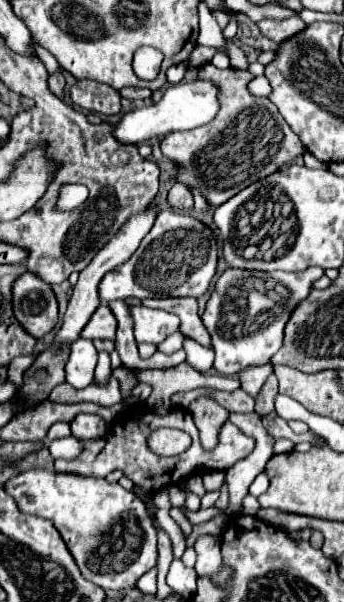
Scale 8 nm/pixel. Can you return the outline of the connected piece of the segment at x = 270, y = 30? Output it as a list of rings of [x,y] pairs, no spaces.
[[[294,16],[288,20],[260,20],[258,28],[266,38],[274,40],[276,44],[282,44],[292,36],[300,34],[306,28],[306,24],[298,16]]]

